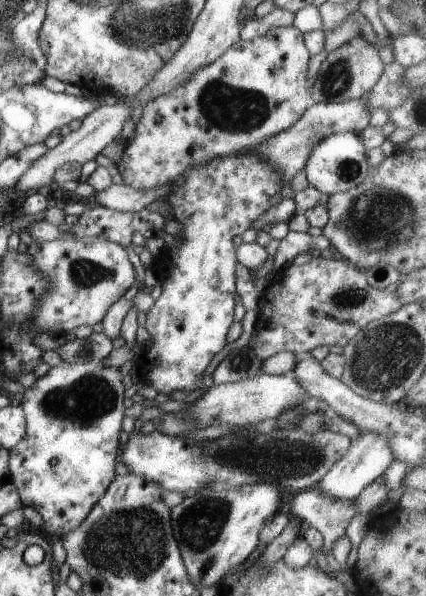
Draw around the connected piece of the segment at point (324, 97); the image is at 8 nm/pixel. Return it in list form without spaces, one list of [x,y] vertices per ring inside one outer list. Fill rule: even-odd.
[[[355,36],[327,53],[309,88],[311,96],[315,103],[340,103],[359,98],[371,90],[381,76],[383,67],[377,51],[363,39]]]

